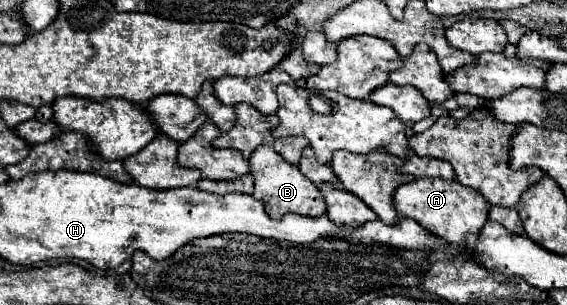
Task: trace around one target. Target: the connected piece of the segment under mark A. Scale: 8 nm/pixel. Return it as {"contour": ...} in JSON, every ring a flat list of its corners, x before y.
{"contour":[[420,178,410,184,402,184,394,194,394,206,402,218,414,218,422,228,438,234,438,238,454,246,474,246,478,230,482,230,490,212,490,204,478,190,466,188,456,180,442,178]]}

